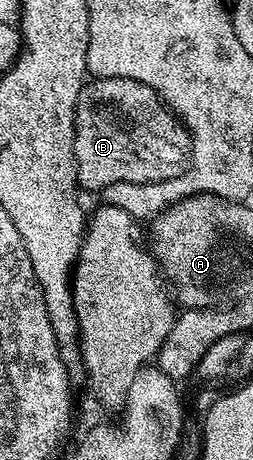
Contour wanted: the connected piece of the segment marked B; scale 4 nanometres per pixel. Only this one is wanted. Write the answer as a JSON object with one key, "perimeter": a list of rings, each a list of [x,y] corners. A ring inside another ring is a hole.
{"perimeter":[[[110,77],[109,79],[93,78],[85,82],[80,91],[80,96],[76,102],[76,136],[74,137],[74,153],[76,154],[76,168],[78,169],[78,184],[85,192],[100,191],[106,185],[115,183],[161,183],[167,179],[178,177],[186,173],[192,166],[192,138],[190,133],[184,128],[183,123],[177,119],[176,114],[170,110],[163,101],[150,89],[150,85],[142,85],[133,79],[123,79],[122,77]]]}

